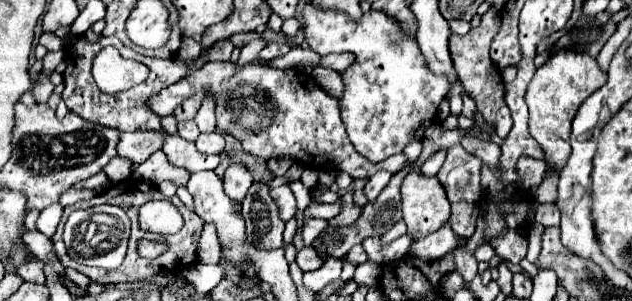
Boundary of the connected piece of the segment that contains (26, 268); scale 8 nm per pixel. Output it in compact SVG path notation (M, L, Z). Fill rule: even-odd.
M29 251L29 261L25 259L25 263L21 267L17 267L17 273L21 279L25 281L35 281L35 283L43 283L45 275L43 275L43 261L39 261L31 251Z

